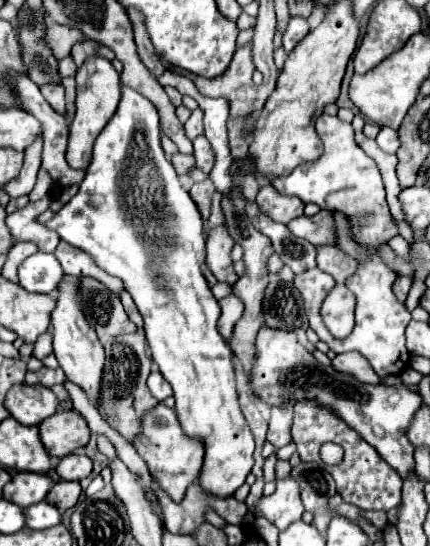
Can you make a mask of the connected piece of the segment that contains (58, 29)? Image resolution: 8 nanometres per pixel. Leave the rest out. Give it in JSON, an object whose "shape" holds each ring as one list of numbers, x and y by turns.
{"shape":[[49,22,45,30,45,46,49,46,51,54,57,60,62,60,69,54,71,46,79,40,85,40,83,34,77,28,69,28,69,26,61,26,61,24,53,24]]}

